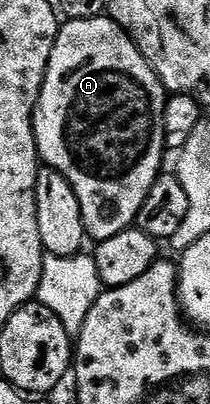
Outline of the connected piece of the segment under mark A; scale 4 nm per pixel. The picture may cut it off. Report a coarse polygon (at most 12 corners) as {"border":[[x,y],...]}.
{"border":[[112,18],[68,19],[36,149],[89,240],[135,224],[168,95]]}

